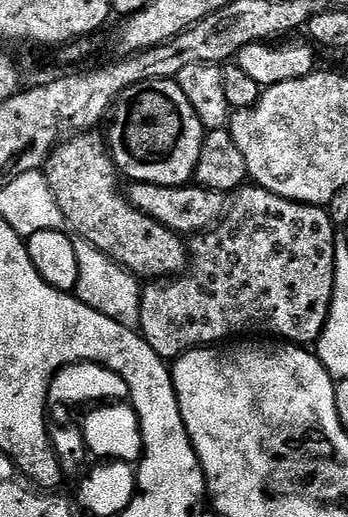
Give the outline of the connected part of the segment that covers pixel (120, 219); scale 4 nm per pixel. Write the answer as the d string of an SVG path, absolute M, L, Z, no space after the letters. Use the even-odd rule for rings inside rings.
M74 134L61 141L56 148L53 149L53 153L49 155L49 159L45 162L45 167L43 169L47 182L51 186L51 194L55 194L55 202L59 202L59 210L63 210L63 218L65 219L66 225L70 229L74 228L77 231L76 235L80 239L85 240L91 246L95 246L99 249L103 255L110 256L111 259L120 264L122 268L127 272L132 272L134 276L140 278L145 282L157 282L162 278L173 278L178 274L184 273L187 268L187 244L184 239L178 233L171 231L169 228L165 228L159 222L155 222L151 218L147 218L145 214L139 210L135 210L135 206L129 204L128 199L117 189L117 180L119 181L119 173L117 167L113 164L113 160L110 159L106 145L103 143L97 134Z

